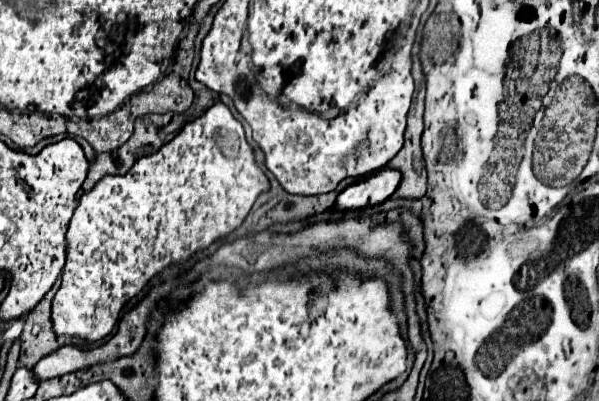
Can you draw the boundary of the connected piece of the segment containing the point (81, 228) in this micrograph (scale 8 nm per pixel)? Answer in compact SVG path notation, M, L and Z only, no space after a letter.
M217 102L201 118L189 122L161 150L139 158L125 176L105 176L99 180L97 186L79 200L67 232L67 264L63 268L63 284L53 298L51 318L55 334L77 336L89 342L103 340L117 324L121 308L165 266L181 264L217 238L233 232L245 220L253 202L269 182L259 166L253 166L253 150L245 140L241 122L233 118L225 104Z

